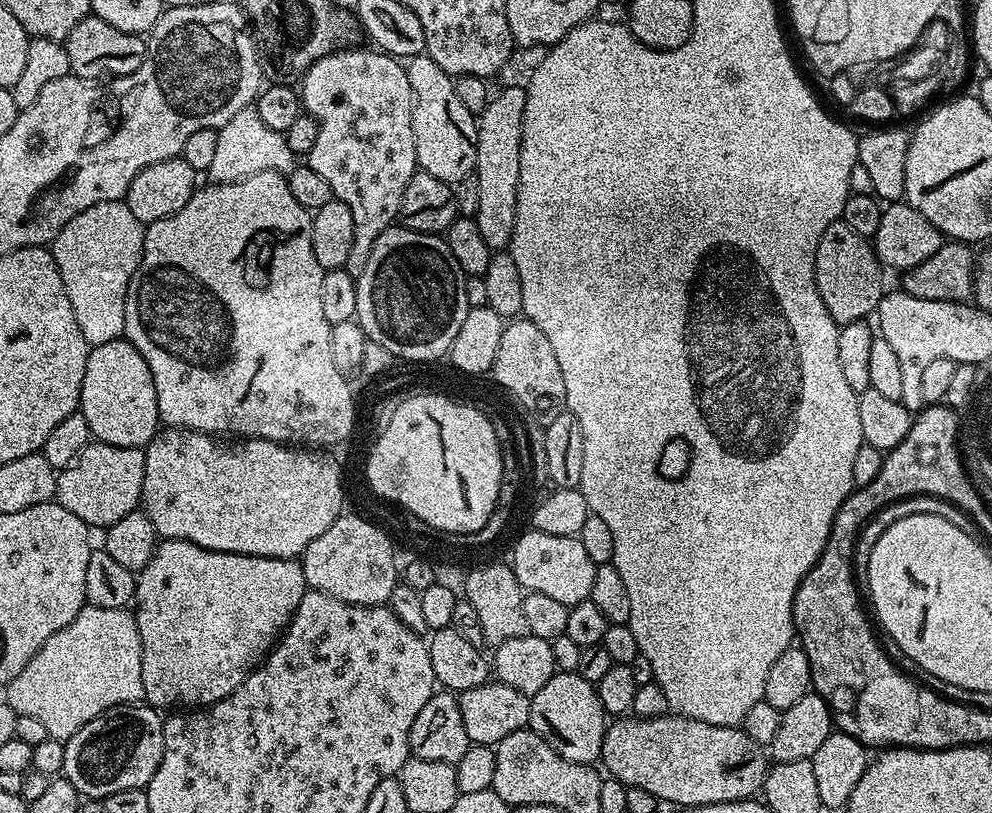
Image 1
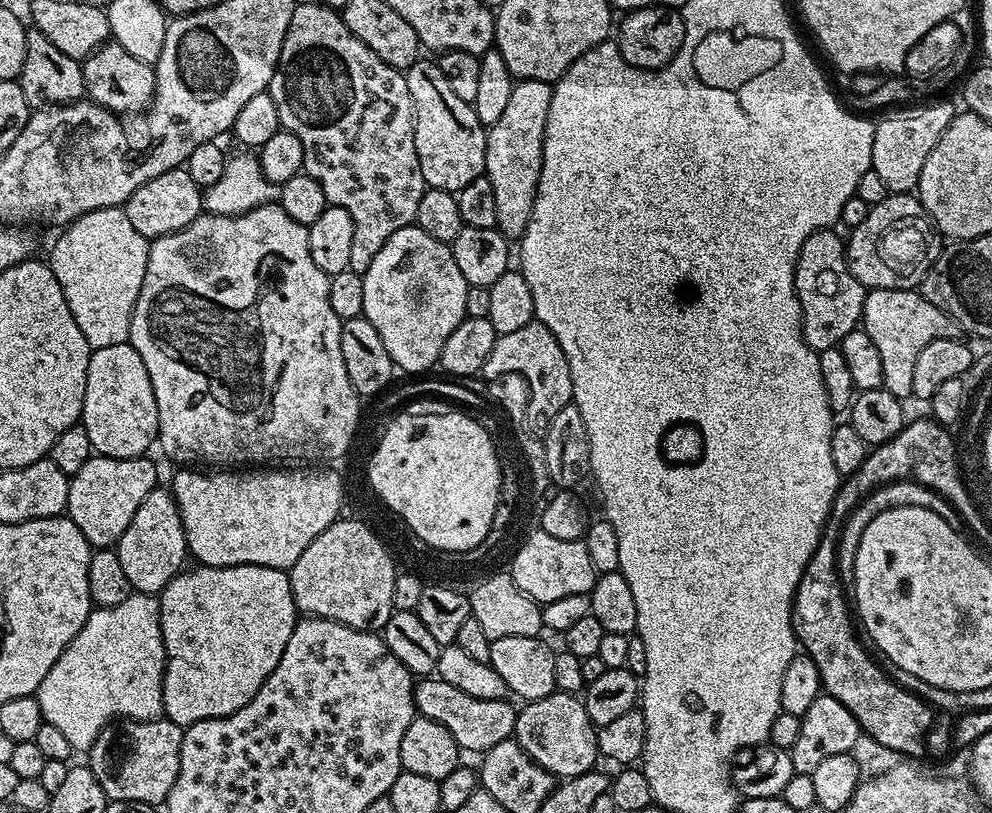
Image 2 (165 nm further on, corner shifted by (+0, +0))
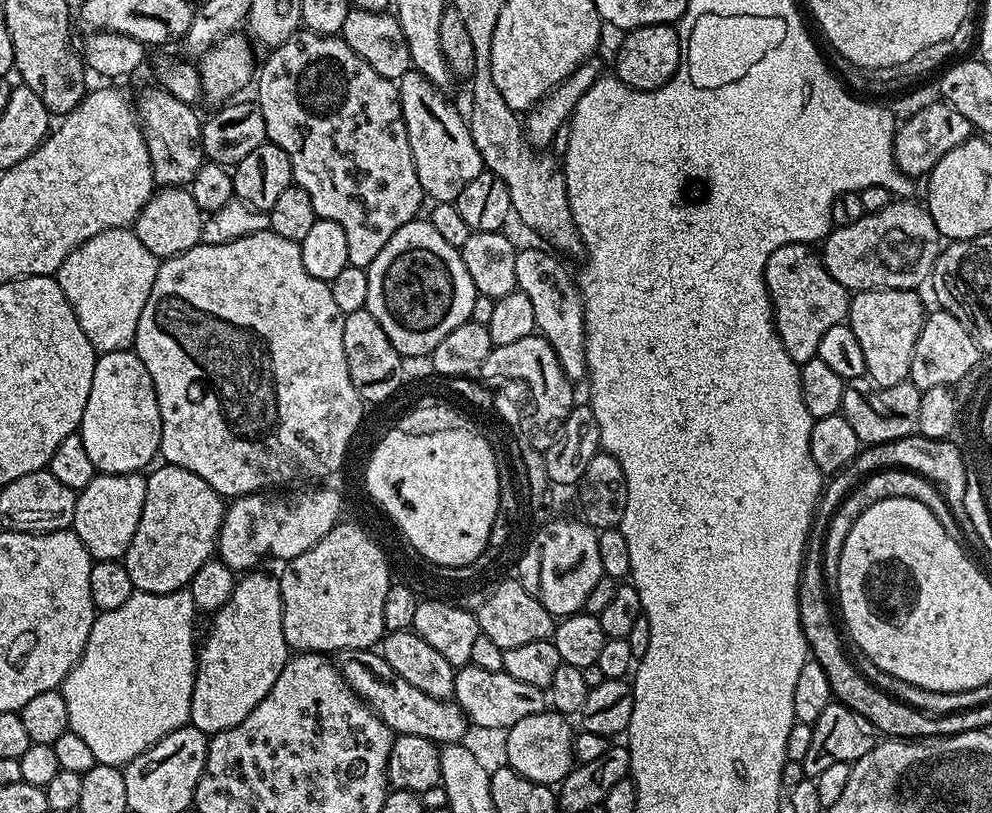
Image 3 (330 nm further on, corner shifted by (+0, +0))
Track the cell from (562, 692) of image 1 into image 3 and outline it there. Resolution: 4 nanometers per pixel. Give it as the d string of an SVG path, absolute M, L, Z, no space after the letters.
M551 710L530 714L519 722L514 722L514 726L510 726L506 734L507 767L522 774L522 778L530 778L530 782L549 786L559 785L574 767L572 754L574 728L568 724L571 724L569 717Z

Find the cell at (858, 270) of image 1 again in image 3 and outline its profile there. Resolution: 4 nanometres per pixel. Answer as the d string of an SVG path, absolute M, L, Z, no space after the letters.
M806 244L778 246L764 267L776 333L782 346L786 346L786 354L798 365L815 360L818 342L822 342L826 330L848 319L850 293L828 273L821 253L814 249Z

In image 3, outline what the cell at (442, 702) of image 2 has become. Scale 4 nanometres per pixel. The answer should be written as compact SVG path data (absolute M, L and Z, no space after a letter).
M359 648L338 652L335 653L334 663L345 682L394 734L418 734L418 738L432 740L438 746L463 741L470 725L464 711L452 700L430 698L430 694L418 690L418 686L410 686L406 678L402 678L384 661L379 651Z

